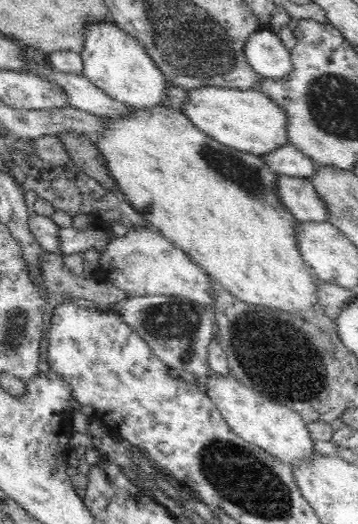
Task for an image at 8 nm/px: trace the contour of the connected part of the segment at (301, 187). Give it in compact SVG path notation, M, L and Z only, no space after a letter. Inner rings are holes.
M278 174L277 193L280 203L298 221L322 222L327 220L326 202L318 196L314 185L307 178Z

